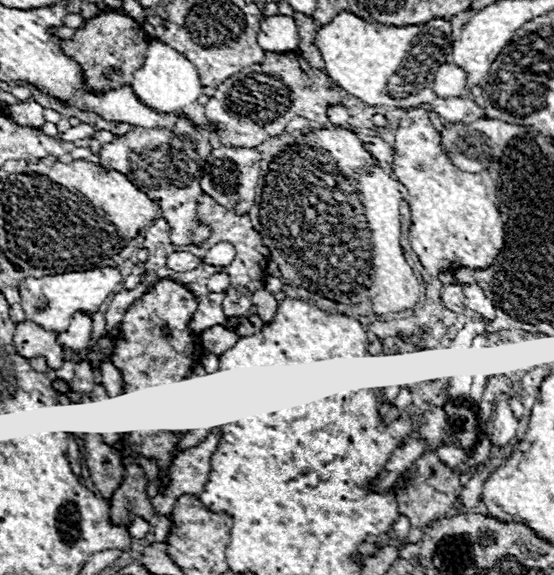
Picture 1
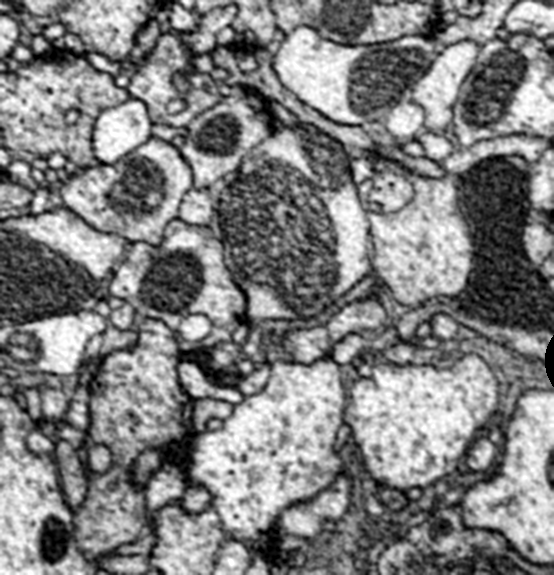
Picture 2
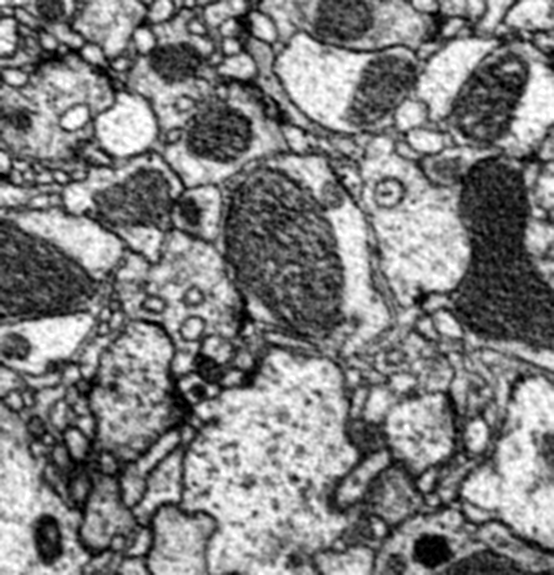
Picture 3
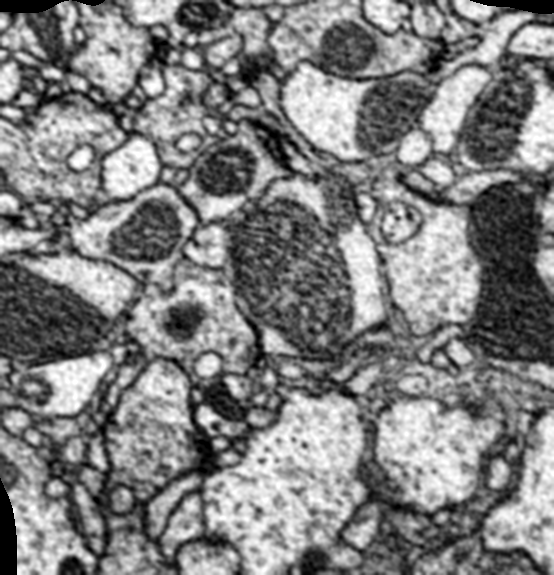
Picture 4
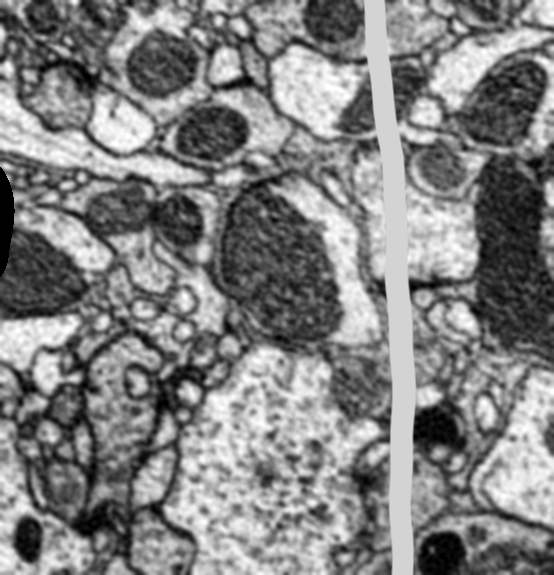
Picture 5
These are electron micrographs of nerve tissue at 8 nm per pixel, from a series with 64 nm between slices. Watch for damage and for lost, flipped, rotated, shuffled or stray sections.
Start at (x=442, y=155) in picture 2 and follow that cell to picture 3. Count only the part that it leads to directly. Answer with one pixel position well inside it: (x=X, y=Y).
(x=426, y=141)

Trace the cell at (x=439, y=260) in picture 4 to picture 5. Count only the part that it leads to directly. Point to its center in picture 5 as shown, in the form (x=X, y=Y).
(x=432, y=242)

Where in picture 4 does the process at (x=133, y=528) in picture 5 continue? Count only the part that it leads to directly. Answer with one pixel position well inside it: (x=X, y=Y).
(x=207, y=574)

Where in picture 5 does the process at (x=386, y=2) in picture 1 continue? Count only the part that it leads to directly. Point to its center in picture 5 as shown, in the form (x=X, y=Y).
(x=314, y=5)

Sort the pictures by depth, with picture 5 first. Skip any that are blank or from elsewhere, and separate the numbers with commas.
5, 1, 3, 4, 2

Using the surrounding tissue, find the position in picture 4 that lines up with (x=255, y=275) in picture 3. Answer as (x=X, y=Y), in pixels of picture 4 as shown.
(x=268, y=310)

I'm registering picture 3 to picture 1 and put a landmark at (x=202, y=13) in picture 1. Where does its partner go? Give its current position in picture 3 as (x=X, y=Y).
(x=162, y=54)

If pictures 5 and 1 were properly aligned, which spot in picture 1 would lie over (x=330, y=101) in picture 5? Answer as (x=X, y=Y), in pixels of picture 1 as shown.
(x=378, y=72)

